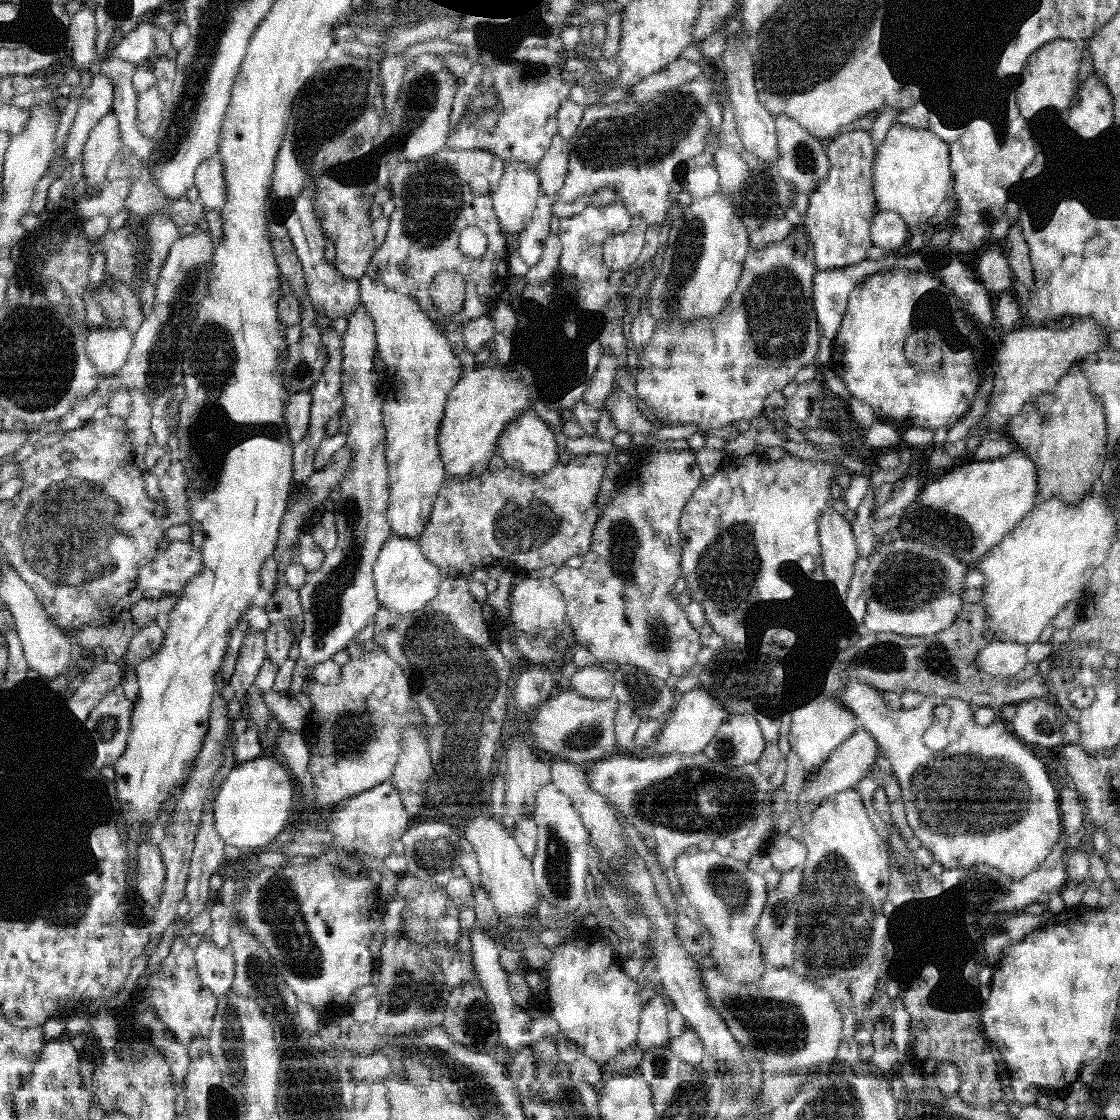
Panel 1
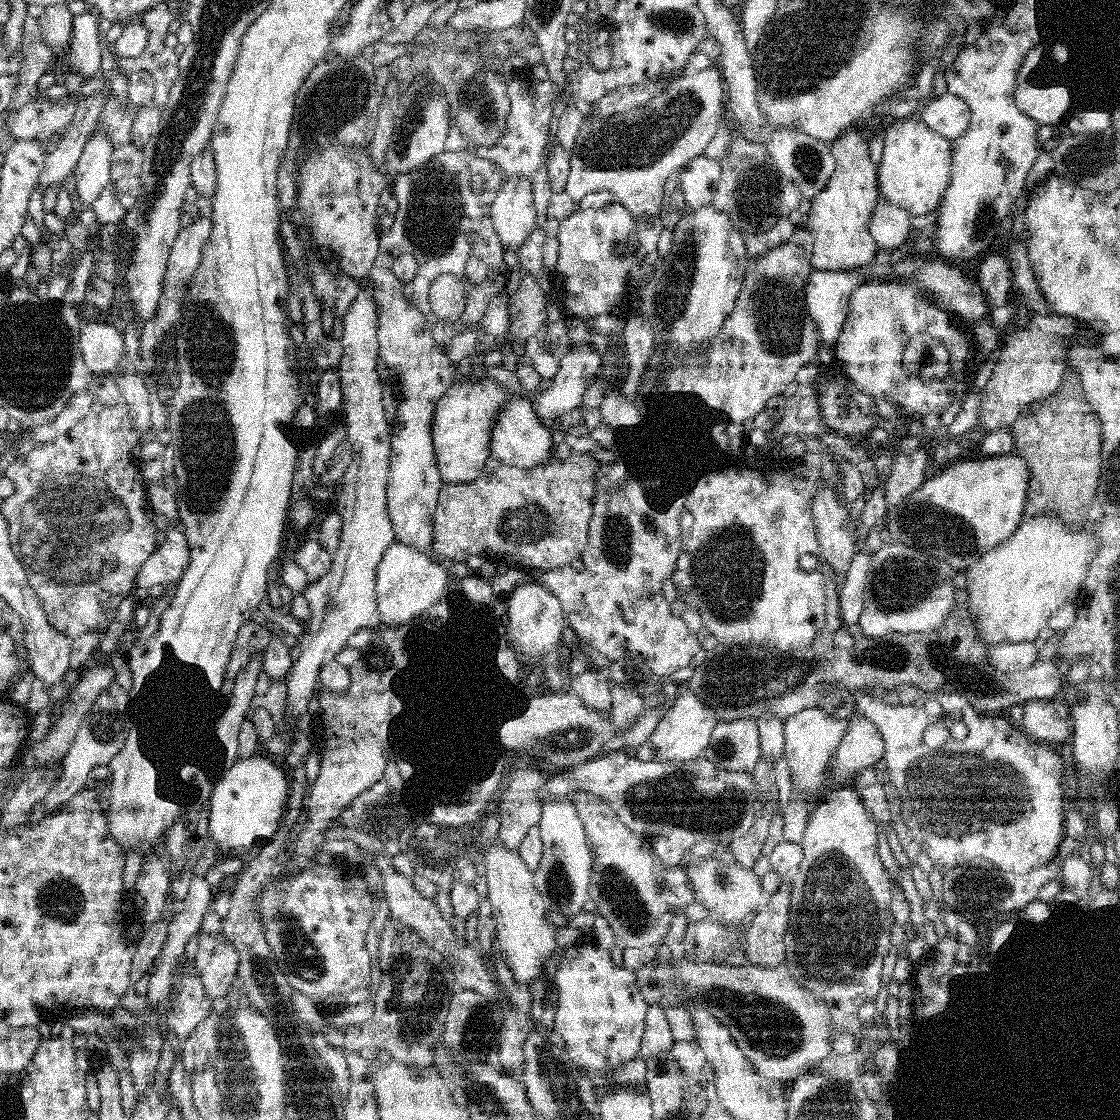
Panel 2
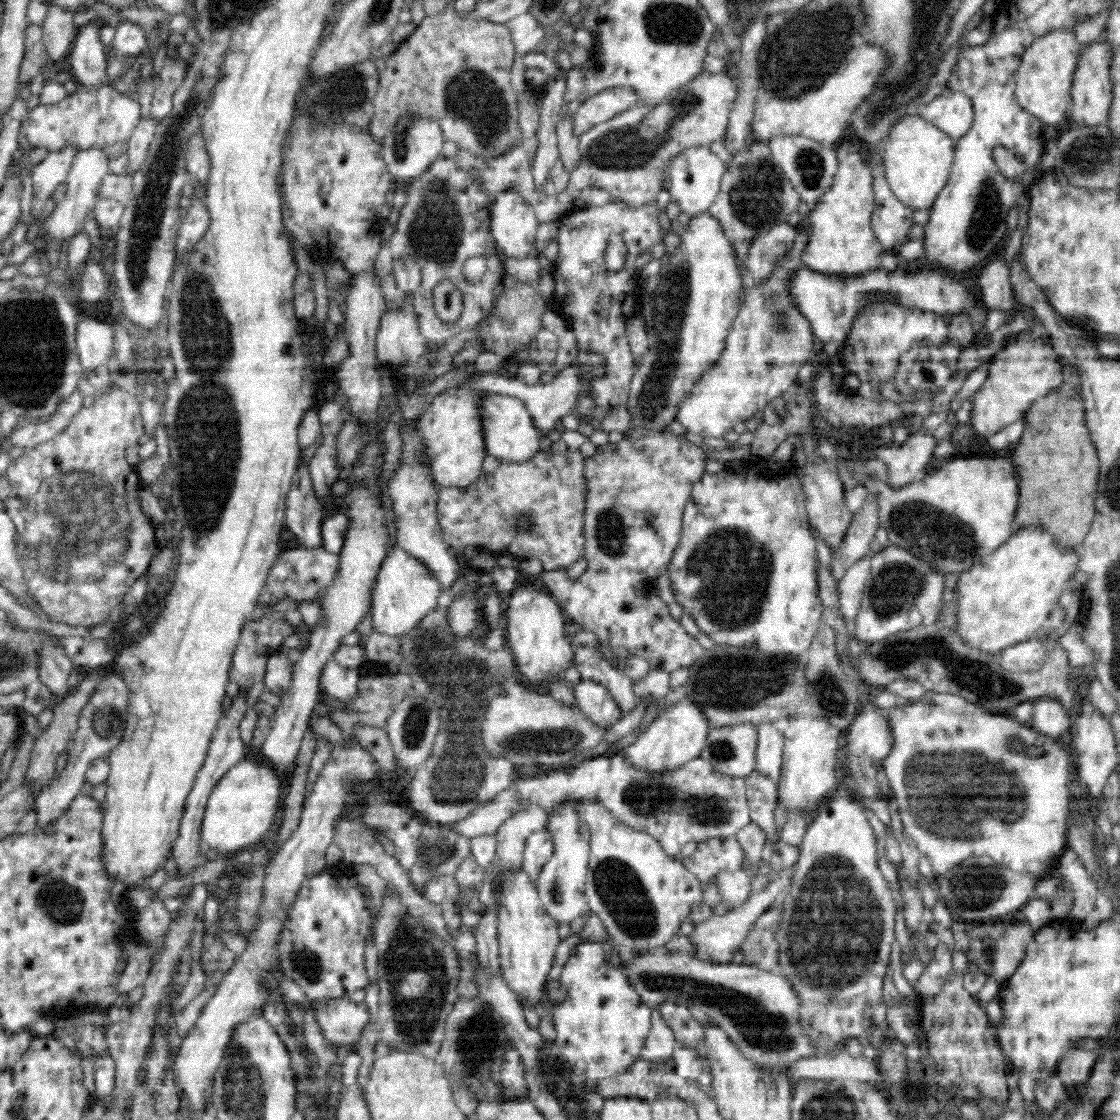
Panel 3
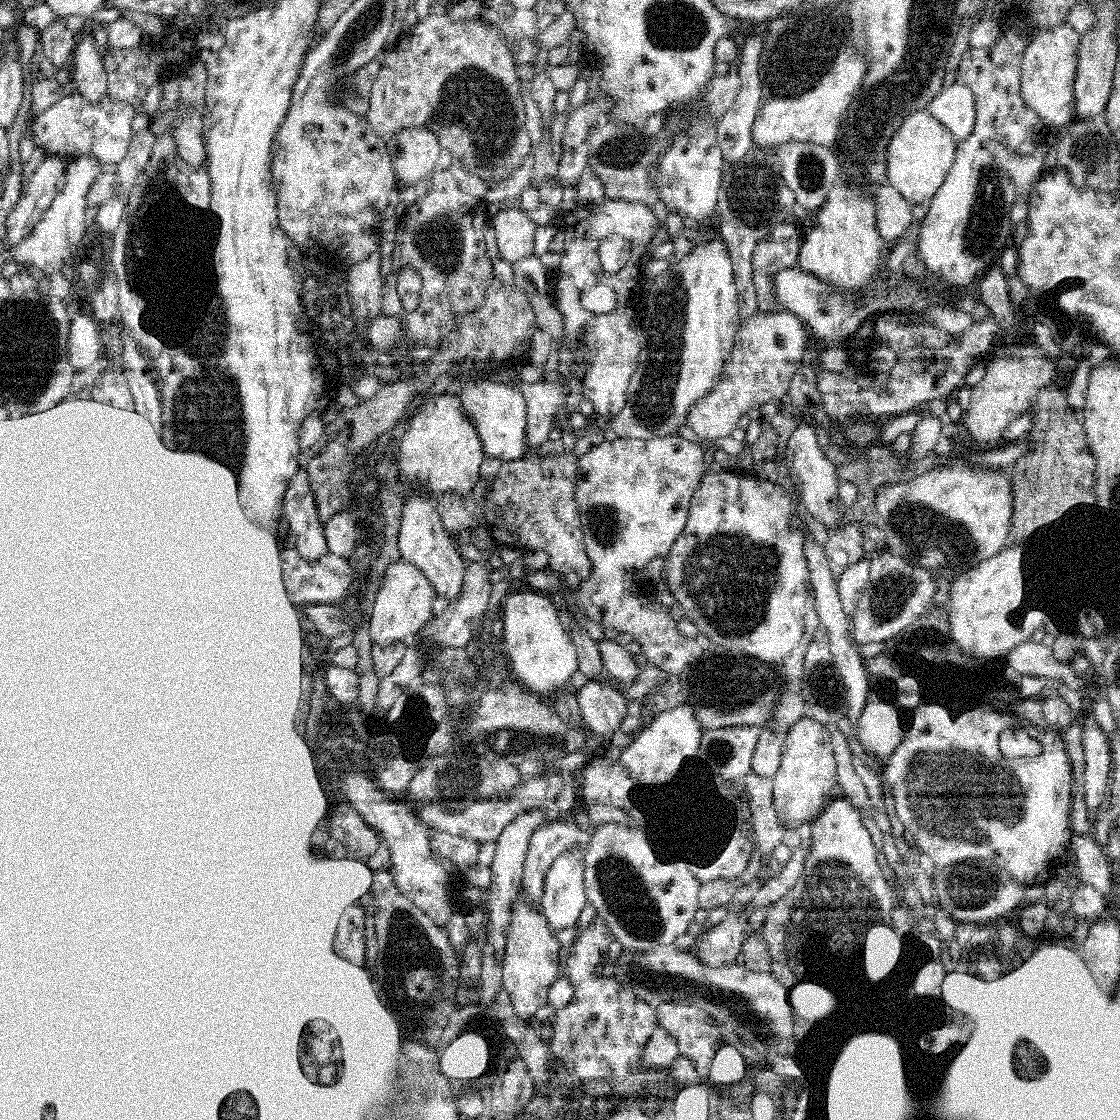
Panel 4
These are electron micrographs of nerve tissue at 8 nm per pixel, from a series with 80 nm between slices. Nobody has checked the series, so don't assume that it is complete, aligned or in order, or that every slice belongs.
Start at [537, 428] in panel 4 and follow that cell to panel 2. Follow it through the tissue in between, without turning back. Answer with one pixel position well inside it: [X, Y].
[583, 361]

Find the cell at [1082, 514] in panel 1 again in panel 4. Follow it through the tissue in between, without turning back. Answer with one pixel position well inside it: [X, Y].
[997, 606]

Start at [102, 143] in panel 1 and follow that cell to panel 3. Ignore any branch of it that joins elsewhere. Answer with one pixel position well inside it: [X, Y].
[90, 167]

